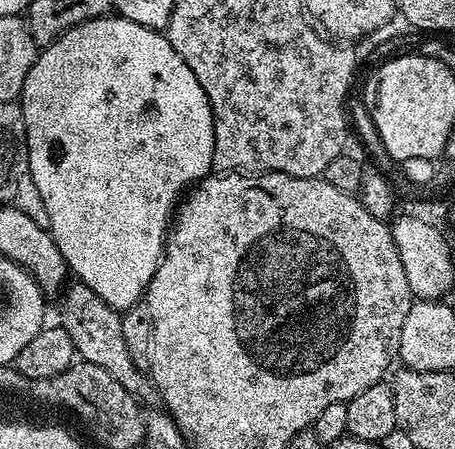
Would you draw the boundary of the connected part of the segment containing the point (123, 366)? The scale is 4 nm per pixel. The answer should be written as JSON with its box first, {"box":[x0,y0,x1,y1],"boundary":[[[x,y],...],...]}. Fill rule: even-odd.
{"box":[59,283,158,403],"boundary":[[[72,283],[65,288],[60,305],[59,324],[70,335],[70,339],[76,348],[77,358],[81,361],[94,363],[94,367],[102,367],[102,371],[108,372],[110,379],[118,379],[126,391],[141,403],[156,401],[158,394],[151,376],[147,372],[139,370],[131,362],[126,349],[125,336],[122,335],[121,314],[108,306],[108,304],[94,291],[90,291],[88,285]]]}

